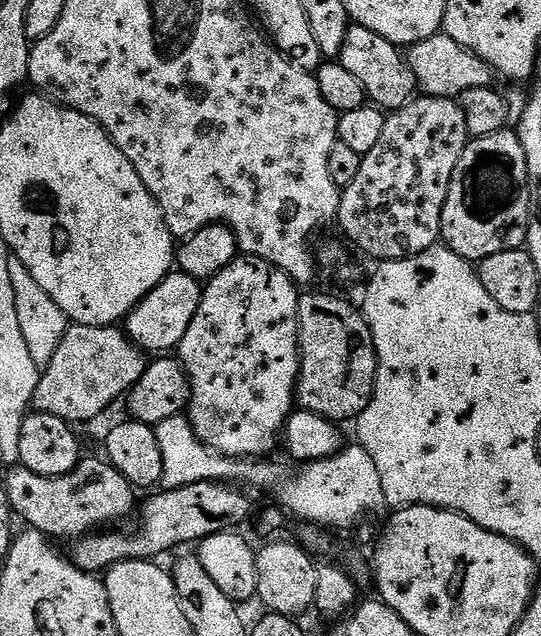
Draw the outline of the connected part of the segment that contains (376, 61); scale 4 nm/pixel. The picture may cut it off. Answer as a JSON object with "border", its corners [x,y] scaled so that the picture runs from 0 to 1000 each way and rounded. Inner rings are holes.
{"border":[[[656,38],[645,39],[625,96],[630,104],[640,107],[640,113],[647,113],[647,119],[654,119],[654,126],[662,126],[673,135],[675,149],[712,176],[741,173],[771,153],[769,121],[754,104],[752,90],[721,63],[699,57],[699,50],[684,50],[684,44]]]}

